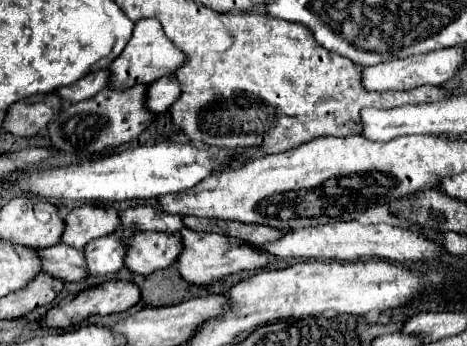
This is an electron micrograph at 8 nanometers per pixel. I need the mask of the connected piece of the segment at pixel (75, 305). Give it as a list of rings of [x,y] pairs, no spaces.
[[[106,281],[100,283],[98,287],[86,289],[78,295],[68,295],[62,299],[62,303],[54,305],[52,309],[46,311],[46,315],[40,319],[40,325],[46,329],[70,329],[76,323],[80,323],[82,319],[88,319],[90,315],[110,315],[110,313],[120,313],[126,311],[130,307],[134,307],[140,299],[140,289],[134,283],[126,283],[126,281]]]

